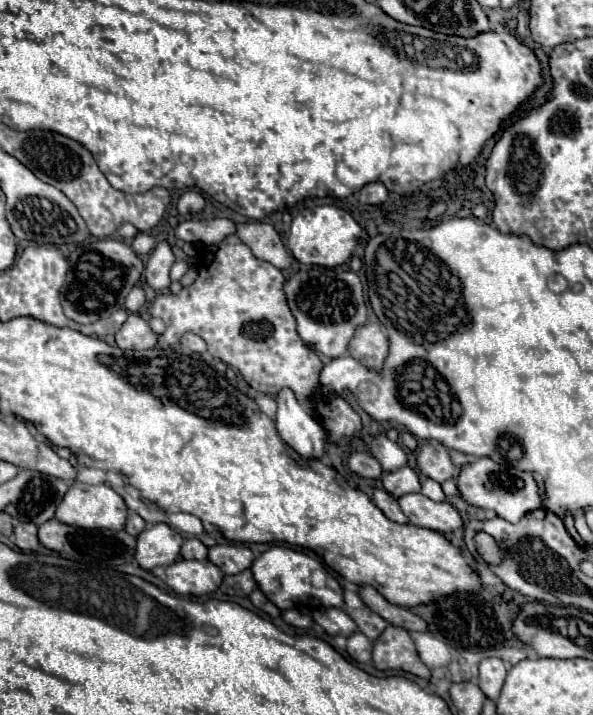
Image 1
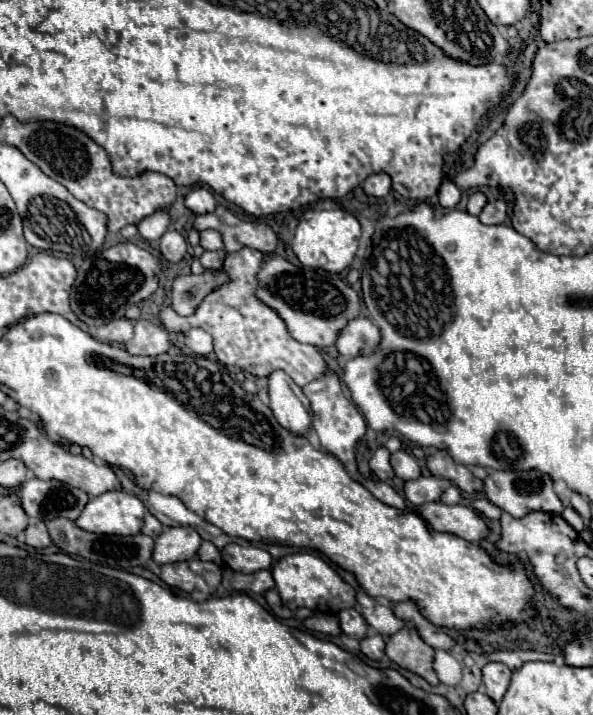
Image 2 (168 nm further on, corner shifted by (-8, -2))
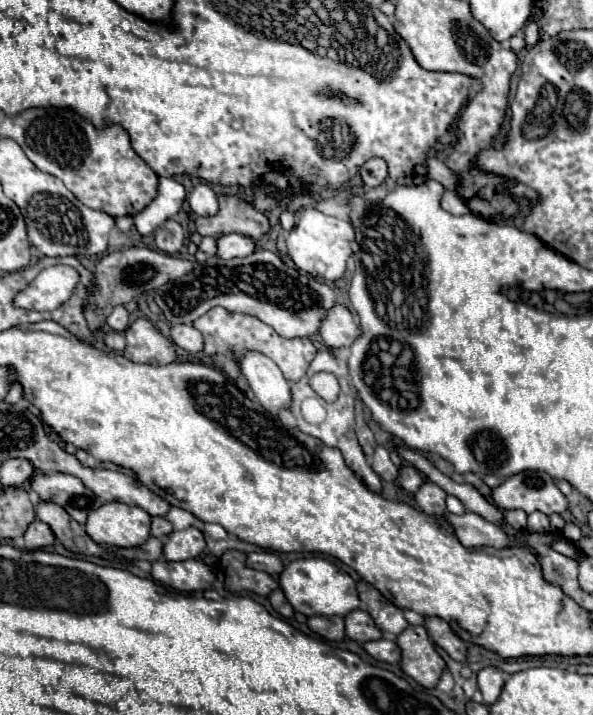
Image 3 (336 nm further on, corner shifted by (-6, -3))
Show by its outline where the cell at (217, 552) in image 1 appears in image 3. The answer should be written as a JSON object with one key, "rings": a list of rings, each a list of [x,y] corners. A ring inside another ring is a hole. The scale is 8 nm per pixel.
{"rings":[[[252,552],[252,554],[248,554],[246,566],[258,568],[258,570],[268,572],[268,574],[280,574],[282,572],[282,562],[272,552]]]}

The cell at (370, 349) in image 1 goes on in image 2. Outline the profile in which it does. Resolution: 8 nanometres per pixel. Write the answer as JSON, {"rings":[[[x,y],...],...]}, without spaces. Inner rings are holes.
{"rings":[[[356,317],[340,329],[336,339],[336,349],[344,357],[356,357],[360,349],[364,353],[374,351],[378,341],[380,341],[380,329],[370,319]]]}

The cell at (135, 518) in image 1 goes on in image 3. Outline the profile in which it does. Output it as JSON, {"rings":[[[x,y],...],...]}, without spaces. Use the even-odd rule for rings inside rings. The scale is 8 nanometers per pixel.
{"rings":[[[152,518],[152,536],[156,536],[156,538],[166,538],[170,532],[172,532],[172,526],[170,526],[170,522],[166,520],[166,518]]]}

